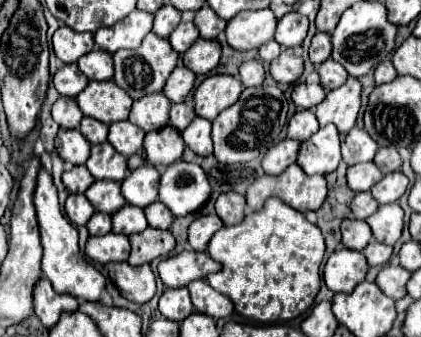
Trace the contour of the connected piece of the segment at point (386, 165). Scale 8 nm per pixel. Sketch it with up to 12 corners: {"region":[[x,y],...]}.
{"region":[[381,147],[375,165],[383,173],[397,171],[401,157],[395,147]]}

